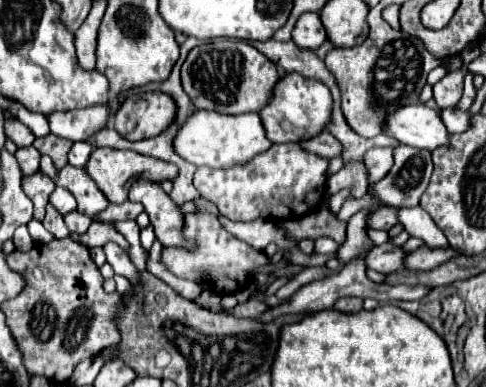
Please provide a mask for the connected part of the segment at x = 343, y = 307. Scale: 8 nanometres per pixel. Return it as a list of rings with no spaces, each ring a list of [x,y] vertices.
[[[339,298],[333,304],[333,310],[337,312],[345,312],[345,314],[355,314],[363,310],[363,300],[361,298]]]

